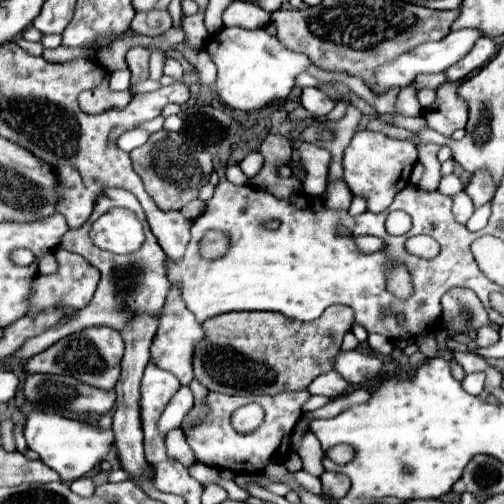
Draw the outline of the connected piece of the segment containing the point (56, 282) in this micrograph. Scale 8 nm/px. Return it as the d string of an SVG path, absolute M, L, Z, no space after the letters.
M56 250L58 258L58 270L54 274L42 276L38 274L36 280L32 280L32 300L28 300L28 312L26 314L36 314L48 308L64 308L64 310L80 310L84 308L100 282L100 270L94 268L88 260L84 260L80 254L72 254L66 250Z

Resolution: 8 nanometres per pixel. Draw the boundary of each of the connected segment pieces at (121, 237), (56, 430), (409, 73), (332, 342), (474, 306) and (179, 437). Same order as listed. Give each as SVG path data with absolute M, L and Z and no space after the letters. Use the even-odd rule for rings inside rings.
M112 208L92 224L90 238L96 248L108 252L136 252L144 242L144 232L130 210Z
M48 409L32 410L28 414L24 436L26 436L28 448L38 452L40 460L60 474L62 482L72 482L86 476L98 462L108 458L114 444L112 428L104 430L98 424L72 420L72 418L62 416L58 411Z
M458 30L458 32L450 32L446 38L442 38L440 42L428 42L428 44L420 44L416 48L412 48L410 52L404 52L402 56L398 56L396 60L382 64L380 68L374 70L374 84L376 90L380 94L384 94L390 88L404 88L410 86L410 82L420 76L420 74L436 74L436 72L444 72L446 68L450 68L452 64L456 64L456 60L460 60L462 56L466 56L470 52L470 48L474 46L474 42L480 38L482 34L478 30Z
M328 306L328 310L312 320L288 320L278 312L226 312L204 322L206 340L196 346L194 354L194 374L212 392L222 394L280 394L286 390L304 390L308 384L324 374L334 370L334 358L340 352L342 338L352 330L354 312L348 306Z
M452 288L442 296L442 322L454 330L454 332L468 332L478 330L482 326L494 326L500 330L500 326L492 324L484 304L470 288Z
M181 428L173 429L168 432L165 439L167 455L178 460L183 465L189 466L195 462L192 450L186 442Z

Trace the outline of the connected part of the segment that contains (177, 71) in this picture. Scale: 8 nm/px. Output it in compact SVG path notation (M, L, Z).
M166 58L166 66L164 66L164 74L172 76L176 82L180 82L182 78L182 66L174 60L174 58Z

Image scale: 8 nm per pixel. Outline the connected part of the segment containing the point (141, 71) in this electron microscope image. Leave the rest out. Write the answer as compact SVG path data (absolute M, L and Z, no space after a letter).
M136 46L136 48L128 50L126 62L128 62L128 68L132 72L132 84L148 78L148 60L150 60L150 50L148 48Z

